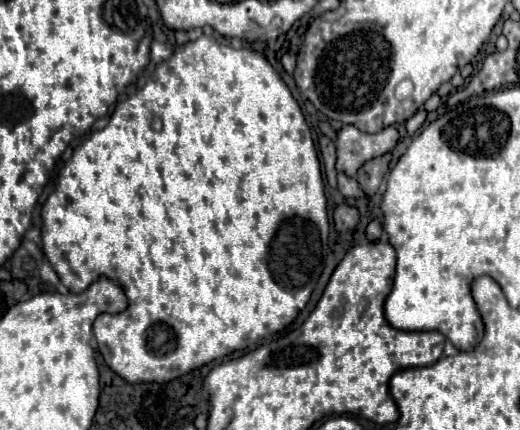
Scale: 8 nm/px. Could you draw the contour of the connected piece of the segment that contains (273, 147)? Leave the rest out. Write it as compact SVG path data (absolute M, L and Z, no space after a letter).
M208 35L184 43L176 53L172 53L170 59L158 63L154 67L154 73L146 79L144 87L136 89L136 93L118 103L108 125L100 131L92 131L90 137L74 149L72 157L60 169L54 191L42 205L40 215L42 251L60 277L62 285L68 287L68 291L80 293L88 289L88 285L92 285L96 277L108 277L116 281L126 293L128 307L122 313L103 313L96 317L94 337L108 367L124 377L128 383L172 381L214 359L246 349L258 339L288 327L298 317L300 309L304 309L304 305L308 303L310 293L322 273L330 227L322 171L312 133L290 89L264 55L252 49L234 49Z

